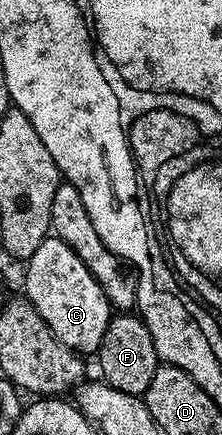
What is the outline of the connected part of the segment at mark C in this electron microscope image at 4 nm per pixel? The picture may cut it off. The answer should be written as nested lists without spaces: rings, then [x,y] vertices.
[[[49,237],[42,241],[42,245],[38,245],[38,249],[34,249],[32,256],[26,260],[26,267],[28,267],[28,272],[24,275],[25,292],[23,291],[23,294],[28,302],[34,305],[34,309],[38,309],[42,321],[46,321],[46,325],[50,325],[54,337],[58,337],[58,341],[62,341],[62,345],[66,345],[71,351],[77,352],[81,356],[95,356],[100,350],[102,337],[106,333],[106,325],[112,320],[114,311],[106,293],[102,293],[98,281],[94,281],[90,269],[86,269],[86,265],[82,265],[78,253],[74,253],[74,249],[70,249],[70,245],[66,245],[66,241]]]

